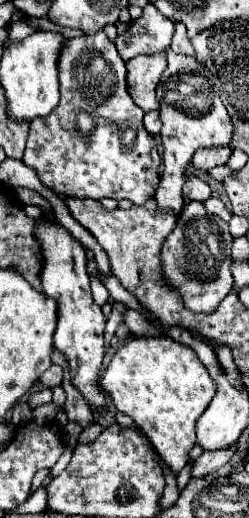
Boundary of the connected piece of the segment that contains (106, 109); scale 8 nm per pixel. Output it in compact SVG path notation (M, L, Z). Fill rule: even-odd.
M97 32L97 40L87 38L81 40L67 40L63 44L63 52L59 58L59 84L61 84L61 102L51 112L49 118L37 118L30 123L27 148L23 162L37 170L41 182L49 186L59 196L73 196L73 198L113 198L113 200L131 200L133 204L147 202L153 196L153 190L159 184L159 164L161 156L157 152L157 144L153 136L143 128L143 112L135 106L127 92L125 84L125 64L115 48L115 44L105 36L105 32ZM87 114L91 118L91 130L87 134L79 128L79 116Z

